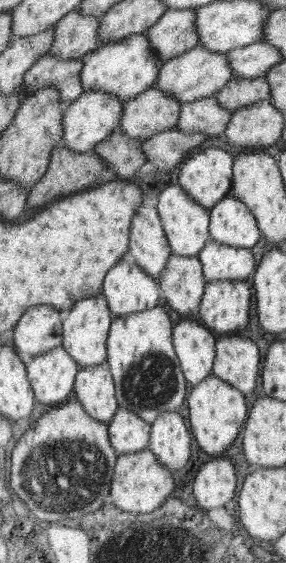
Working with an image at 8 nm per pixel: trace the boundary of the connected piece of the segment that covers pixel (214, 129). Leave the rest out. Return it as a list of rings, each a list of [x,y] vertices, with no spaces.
[[[216,94],[201,98],[195,102],[182,103],[179,128],[186,134],[203,134],[204,137],[222,136],[229,123],[232,112],[225,109],[216,98]]]

